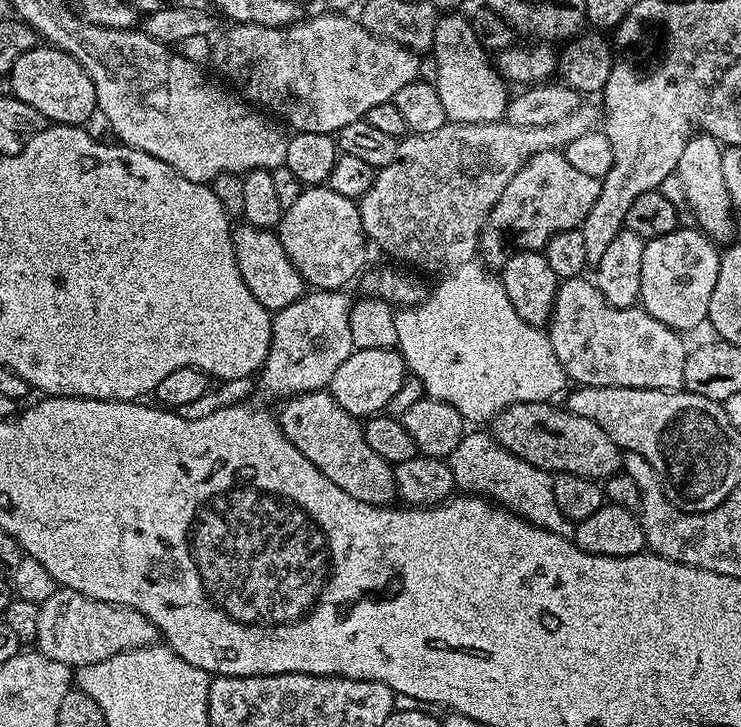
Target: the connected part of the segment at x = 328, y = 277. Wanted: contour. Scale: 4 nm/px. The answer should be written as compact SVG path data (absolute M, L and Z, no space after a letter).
M308 186L294 206L284 209L284 216L280 219L278 235L282 242L282 250L294 262L294 270L304 279L305 285L312 290L344 290L352 279L359 277L365 271L364 259L368 256L369 241L364 235L359 203L350 198L342 198L342 194L334 194L334 190L327 186Z

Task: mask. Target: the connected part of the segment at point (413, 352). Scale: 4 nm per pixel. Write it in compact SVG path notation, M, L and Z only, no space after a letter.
M483 263L467 265L467 272L468 280L441 279L444 281L436 296L429 295L422 304L401 307L394 318L398 330L396 348L404 358L407 371L422 382L427 399L454 406L466 422L488 422L515 404L548 402L560 391L563 393L570 381L554 354L554 346L550 346L547 331L534 328L518 318L518 310L510 306L503 283L497 277L495 280L492 277L495 275Z

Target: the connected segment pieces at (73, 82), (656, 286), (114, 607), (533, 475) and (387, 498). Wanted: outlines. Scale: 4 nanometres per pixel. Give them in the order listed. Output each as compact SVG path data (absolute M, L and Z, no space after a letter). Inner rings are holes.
M51 46L31 48L18 62L14 62L10 73L11 95L17 96L38 110L52 124L87 125L87 120L97 115L96 90L90 74L86 72L69 52Z
M681 226L675 228L670 234L662 234L662 238L654 238L653 240L647 241L642 250L642 286L640 287L639 303L650 315L658 318L658 322L662 322L666 326L676 329L681 334L688 334L691 328L698 327L700 323L703 325L707 321L708 311L710 310L710 294L714 294L714 282L718 282L718 266L720 265L721 255L721 249L696 226L691 226L691 228Z
M57 587L56 592L40 605L34 644L46 658L54 658L78 669L94 662L106 662L106 658L114 658L119 652L149 648L157 640L156 628L146 614L138 614L138 610L130 606L83 596L78 590Z
M465 431L462 442L458 442L458 446L454 446L452 453L446 457L446 466L452 471L456 488L461 493L483 496L493 504L523 516L529 524L558 534L558 538L572 540L575 537L576 524L566 518L566 514L558 510L558 502L554 502L552 476L538 466L530 466L530 462L522 462L522 458L510 454L510 450L497 444L487 431Z
M327 390L302 392L298 396L287 397L281 404L284 405L281 406L280 412L278 411L280 429L284 431L291 444L298 446L298 450L302 450L304 457L319 472L326 474L326 478L330 478L330 482L334 482L334 486L346 490L346 494L350 494L350 498L358 498L358 502L367 504L388 506L397 499L396 479L392 473L393 465L378 458L378 454L374 454L374 450L370 450L370 446L366 446L361 421L346 410L342 410L342 406L338 406L338 402L332 397L331 392Z

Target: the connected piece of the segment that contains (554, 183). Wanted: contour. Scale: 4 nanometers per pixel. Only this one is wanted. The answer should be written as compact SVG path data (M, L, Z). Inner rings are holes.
M563 151L539 152L525 162L518 174L514 174L510 186L502 190L502 198L498 198L492 207L488 223L480 233L479 251L483 263L492 270L503 269L510 255L507 236L515 232L520 232L521 249L540 250L548 243L548 239L559 232L579 229L586 214L594 210L594 202L598 202L599 193L600 180L574 170Z

